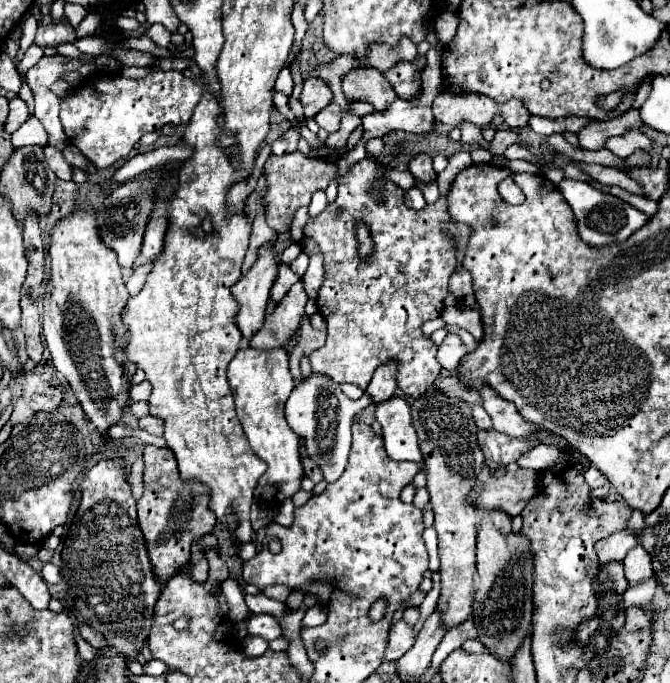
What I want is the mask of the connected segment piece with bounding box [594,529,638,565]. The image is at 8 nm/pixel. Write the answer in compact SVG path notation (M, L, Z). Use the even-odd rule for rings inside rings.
M624 529L620 533L614 533L614 535L598 541L598 545L594 549L596 549L600 565L606 565L606 563L612 563L612 561L624 561L626 553L634 545L638 545L638 539L628 529Z

